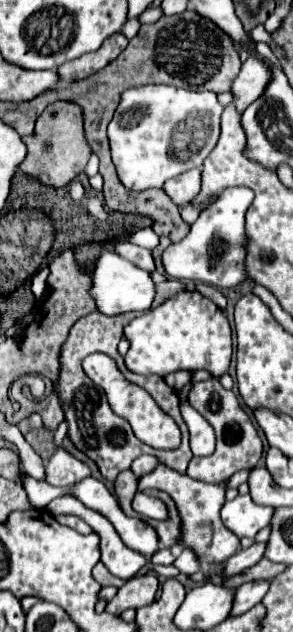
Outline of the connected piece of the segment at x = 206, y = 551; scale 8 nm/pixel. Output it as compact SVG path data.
M158 465L152 473L140 477L138 491L144 491L146 487L166 491L174 499L180 515L180 545L194 551L202 565L224 563L238 551L240 539L236 539L236 535L232 535L232 531L228 531L220 521L220 507L224 505L226 487L222 487L220 483L198 483L188 475L180 475L178 471L172 471L164 465Z

